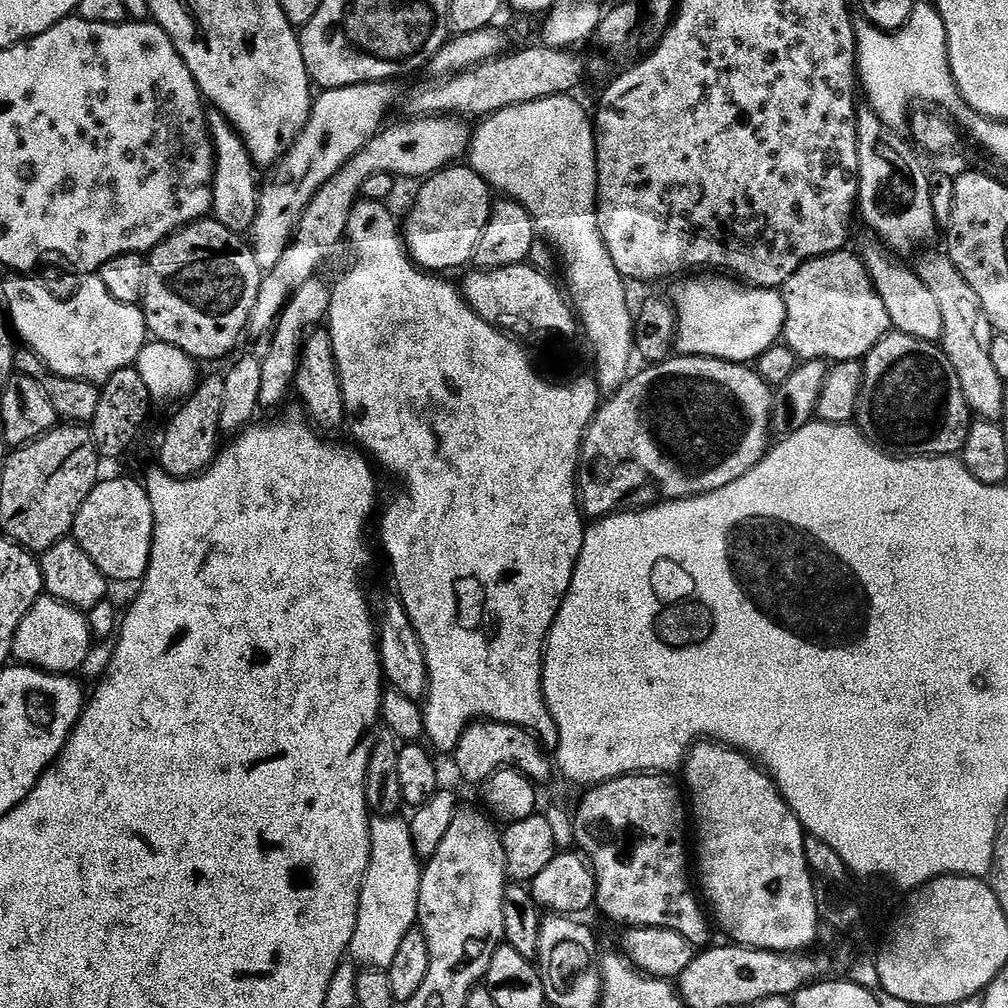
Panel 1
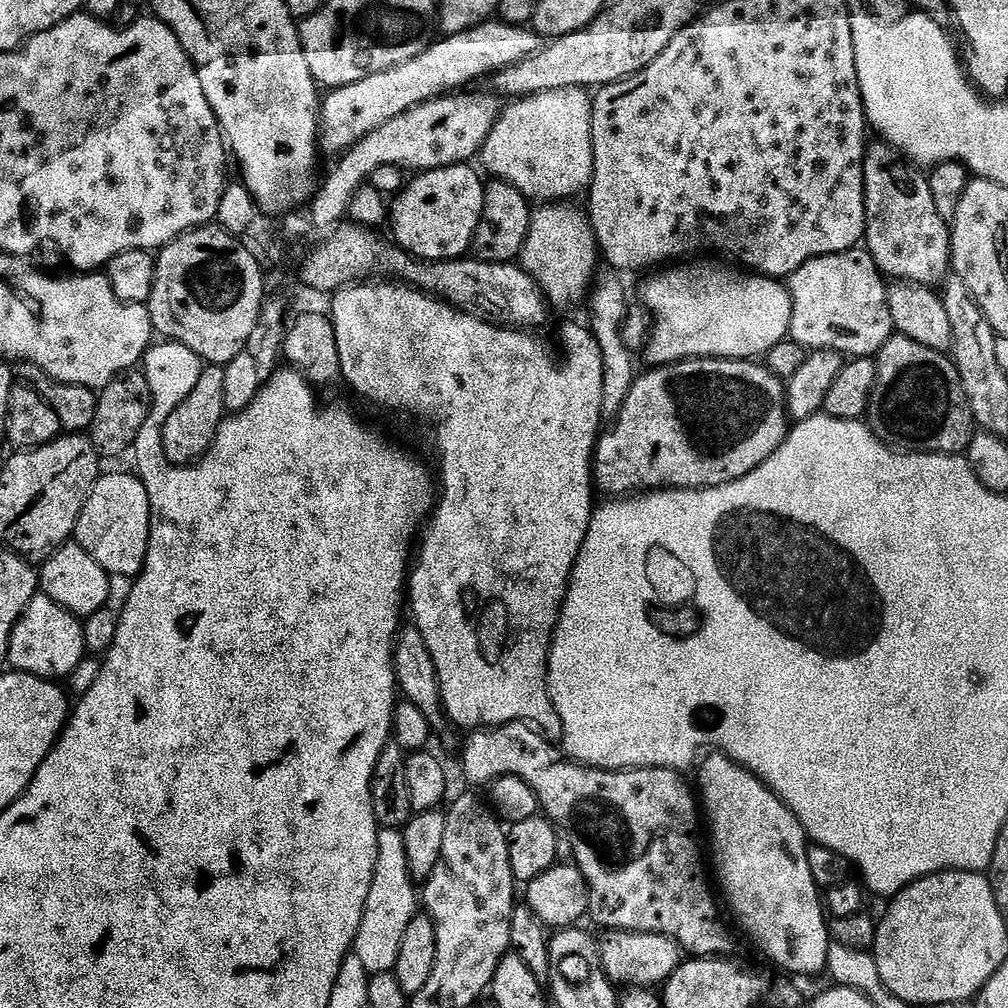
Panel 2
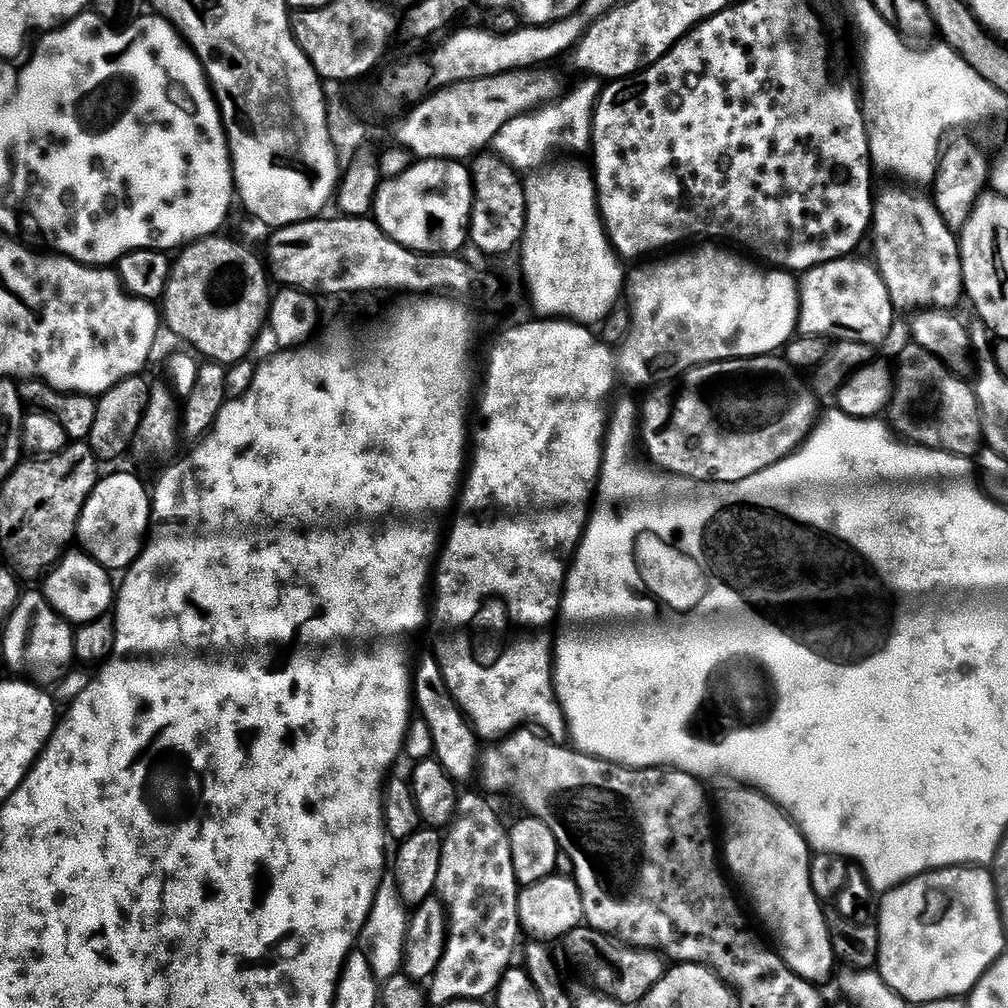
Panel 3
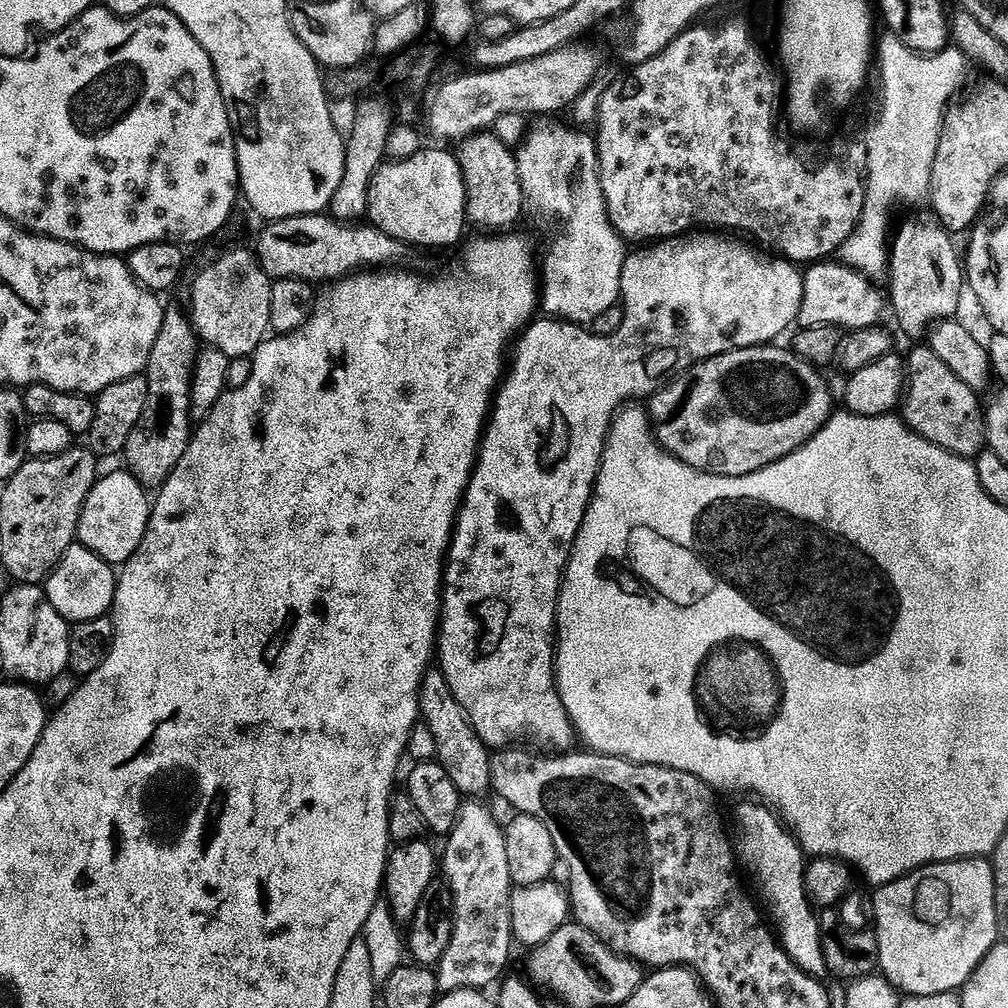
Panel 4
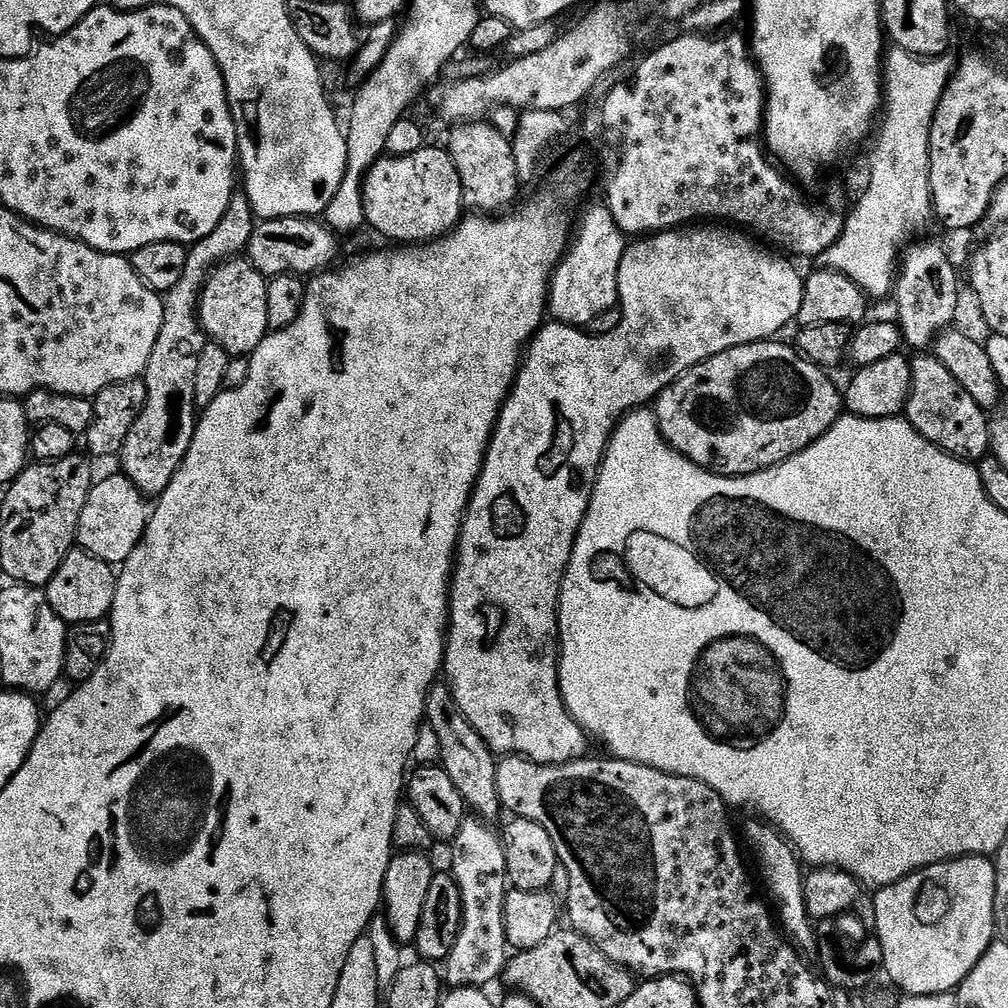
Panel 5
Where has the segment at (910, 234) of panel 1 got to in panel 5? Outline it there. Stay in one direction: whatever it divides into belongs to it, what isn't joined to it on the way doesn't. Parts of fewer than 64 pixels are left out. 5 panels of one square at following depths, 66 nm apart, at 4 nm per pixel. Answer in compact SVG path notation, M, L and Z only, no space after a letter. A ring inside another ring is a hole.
M909 243L903 249L894 285L896 316L902 340L916 350L928 350L935 345L941 332L951 329L960 308L960 280L950 257L940 244Z

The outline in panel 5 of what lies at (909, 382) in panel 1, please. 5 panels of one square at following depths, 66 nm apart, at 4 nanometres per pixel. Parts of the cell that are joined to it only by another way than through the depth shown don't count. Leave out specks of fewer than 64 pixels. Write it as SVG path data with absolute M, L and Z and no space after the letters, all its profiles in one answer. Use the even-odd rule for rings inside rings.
M920 354L917 360L911 361L912 389L908 395L906 418L934 446L944 452L957 456L959 460L979 462L989 455L992 443L992 429L990 416L985 409L942 366L942 362L935 354Z

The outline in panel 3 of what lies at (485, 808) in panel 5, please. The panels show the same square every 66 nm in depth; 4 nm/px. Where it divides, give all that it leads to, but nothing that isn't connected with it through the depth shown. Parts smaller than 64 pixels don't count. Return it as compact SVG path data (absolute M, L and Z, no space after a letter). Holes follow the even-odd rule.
M428 658L420 664L420 669L410 680L412 699L415 711L419 719L430 726L430 738L432 739L432 750L434 758L448 771L448 775L453 781L473 779L474 776L474 757L477 755L476 743L478 737L475 728L468 723L467 716L460 711L448 694L448 687L444 684L440 664L435 658Z

